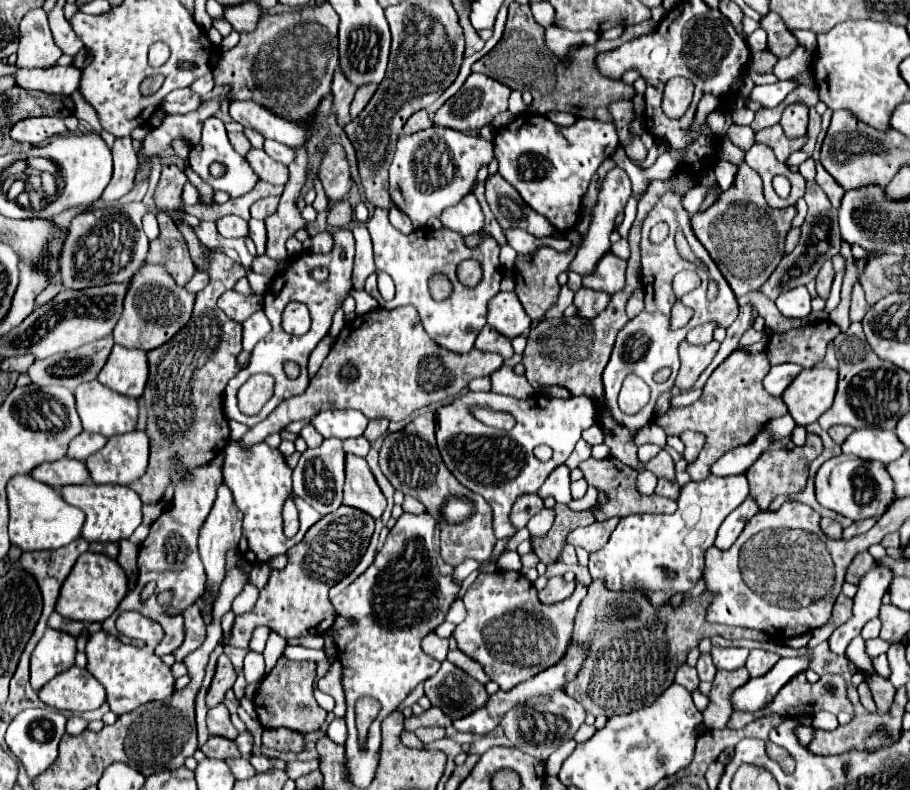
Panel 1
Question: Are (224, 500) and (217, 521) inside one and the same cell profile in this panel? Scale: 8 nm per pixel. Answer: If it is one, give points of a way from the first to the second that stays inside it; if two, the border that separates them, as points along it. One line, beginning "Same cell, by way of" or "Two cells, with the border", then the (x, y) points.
Same cell, by way of (218, 511)

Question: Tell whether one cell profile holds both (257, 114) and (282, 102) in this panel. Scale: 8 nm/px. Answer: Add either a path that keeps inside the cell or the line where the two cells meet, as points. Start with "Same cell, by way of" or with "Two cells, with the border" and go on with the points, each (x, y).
Two cells, with the border (233, 102), (253, 100), (270, 109), (270, 112), (286, 117), (286, 120), (301, 123)

